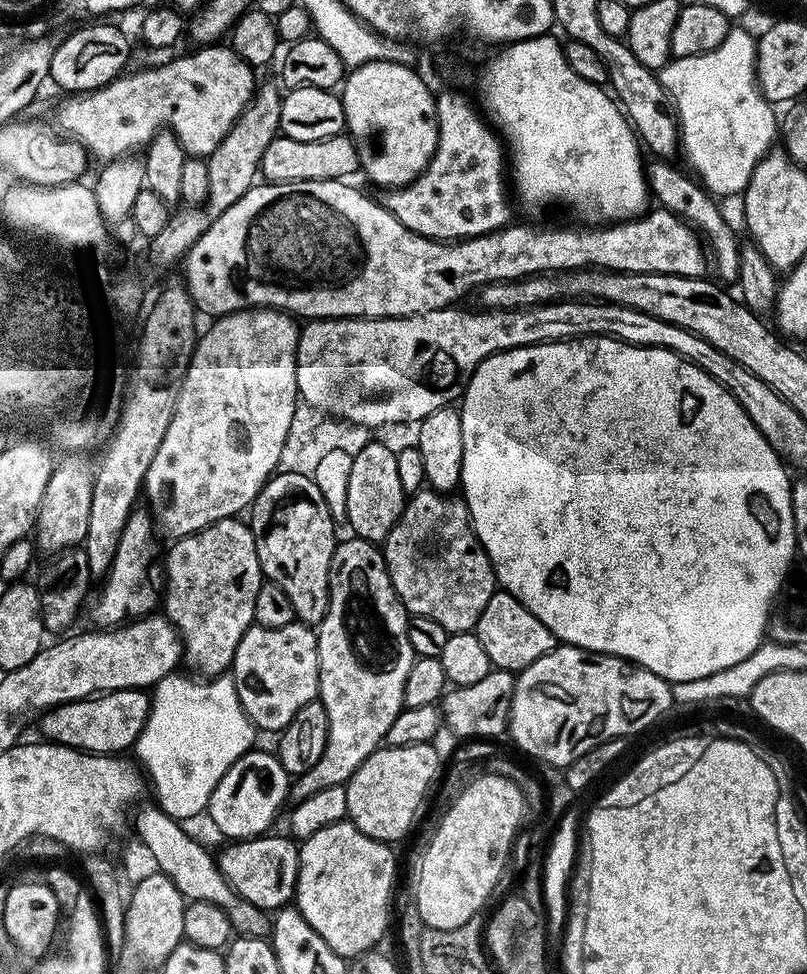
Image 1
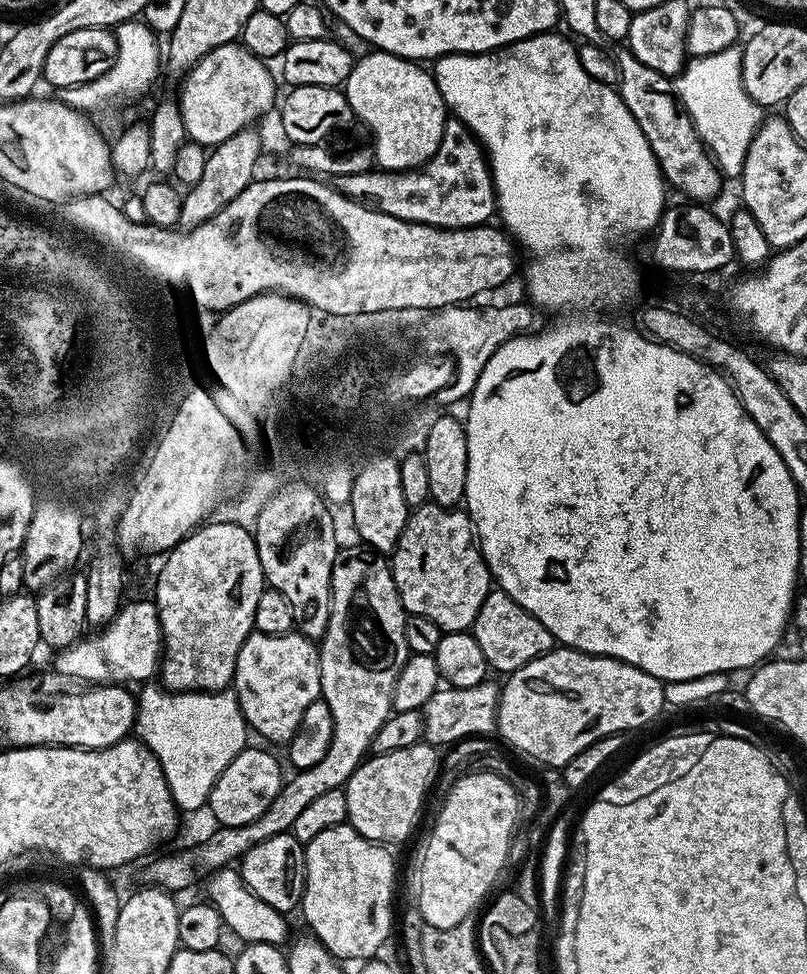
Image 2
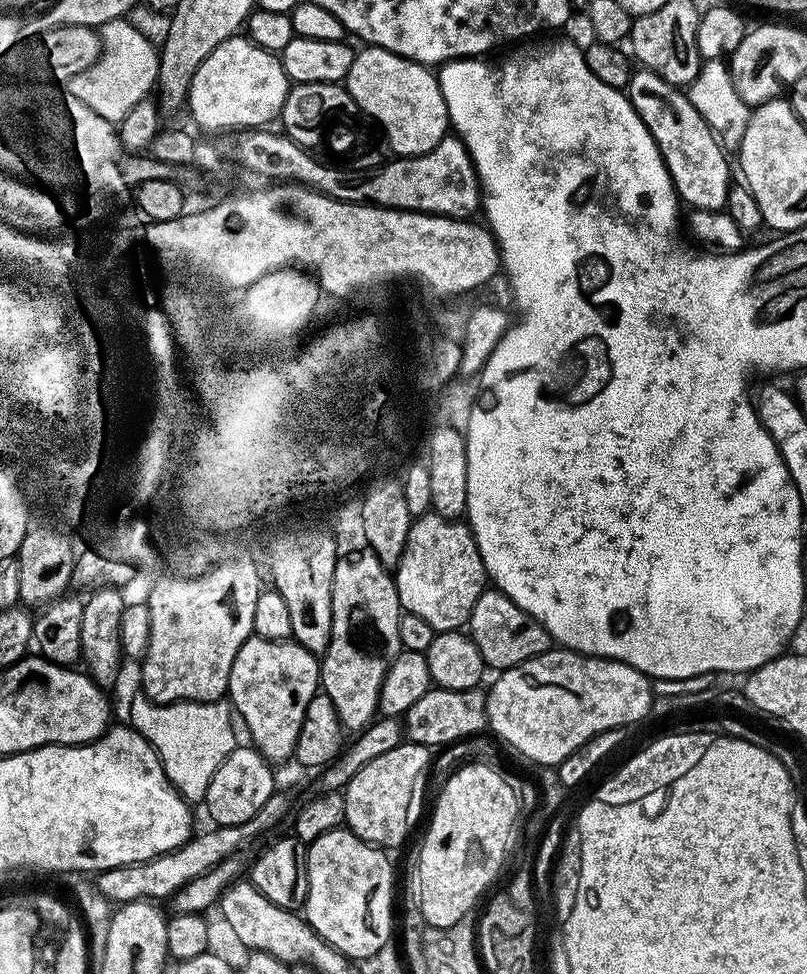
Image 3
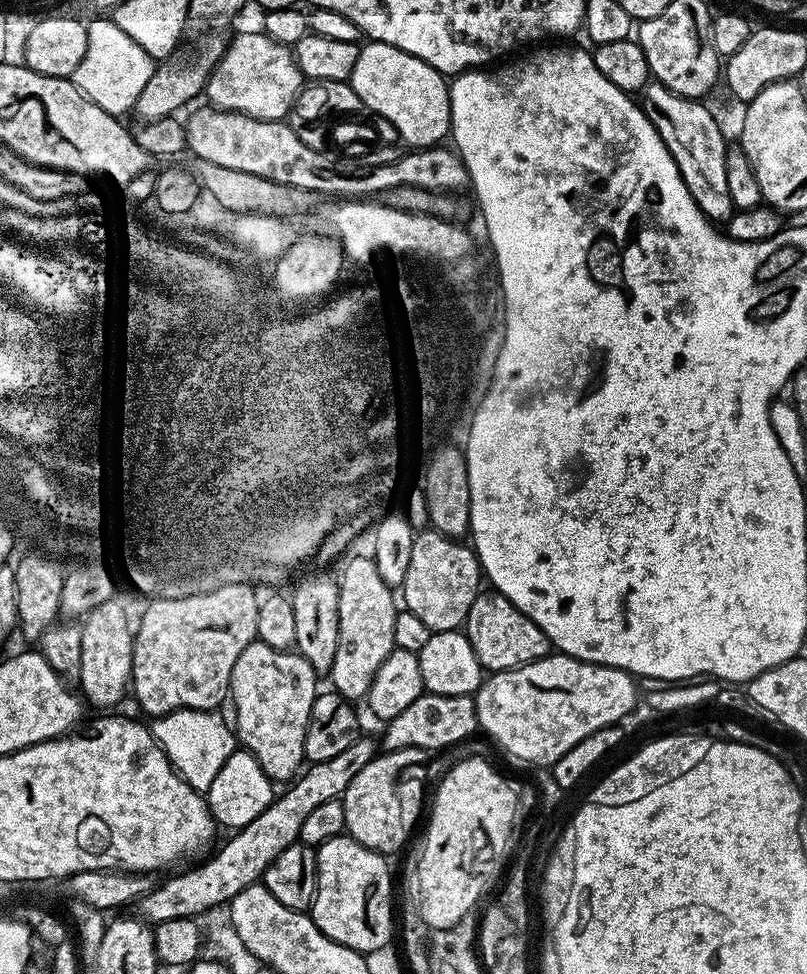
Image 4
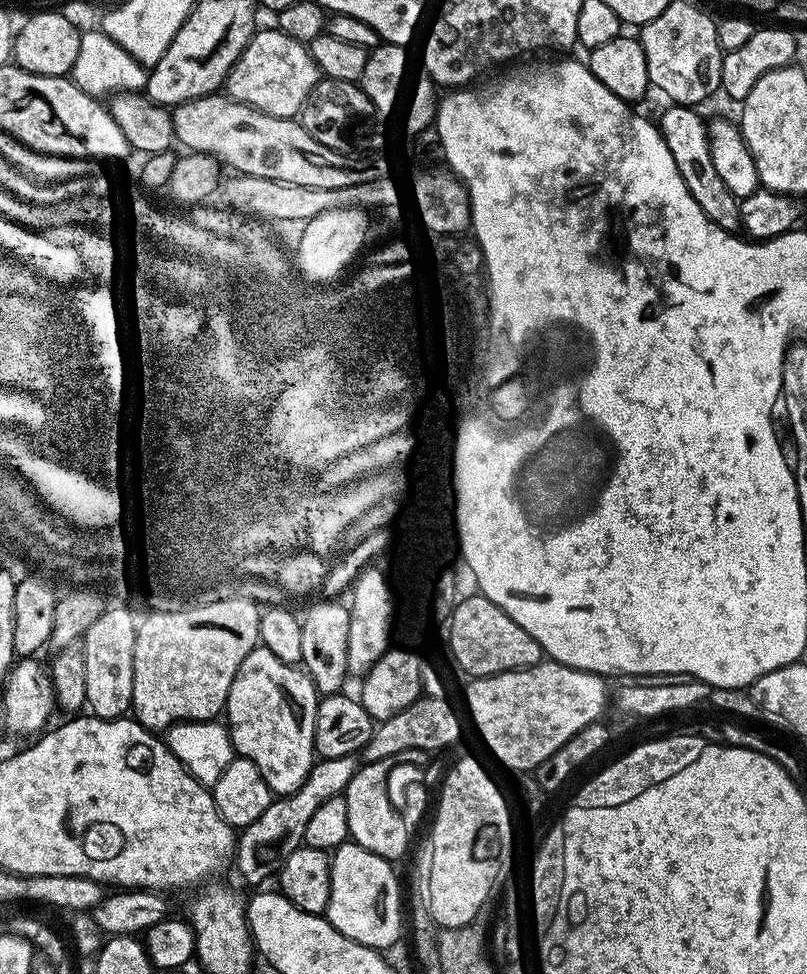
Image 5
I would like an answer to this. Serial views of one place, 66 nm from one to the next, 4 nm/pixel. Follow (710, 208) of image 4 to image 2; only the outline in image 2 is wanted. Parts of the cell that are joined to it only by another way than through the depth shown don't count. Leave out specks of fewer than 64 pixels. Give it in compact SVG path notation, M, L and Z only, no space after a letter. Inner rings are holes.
M627 50L615 53L616 79L622 102L626 102L626 110L634 114L634 122L646 134L646 142L650 142L650 150L658 162L660 172L669 185L672 184L687 199L692 202L712 202L720 192L722 173L716 167L705 148L700 135L696 132L690 114L684 108L684 103L676 95L676 85L671 79L658 70L650 70L650 66L642 66L638 58Z

